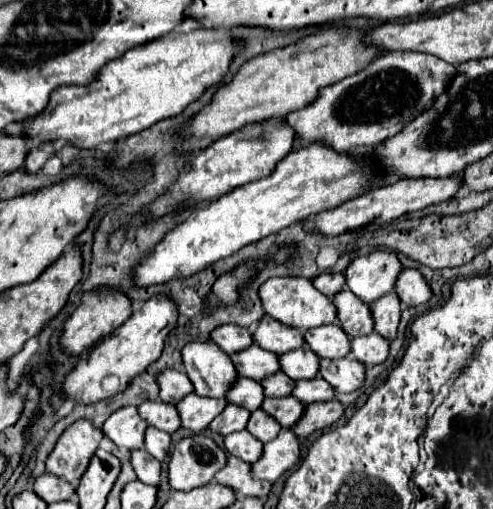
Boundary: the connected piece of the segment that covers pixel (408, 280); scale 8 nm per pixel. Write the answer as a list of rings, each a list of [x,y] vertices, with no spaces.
[[[403,269],[397,279],[395,291],[405,305],[427,303],[433,297],[433,289],[429,281],[417,269]]]

